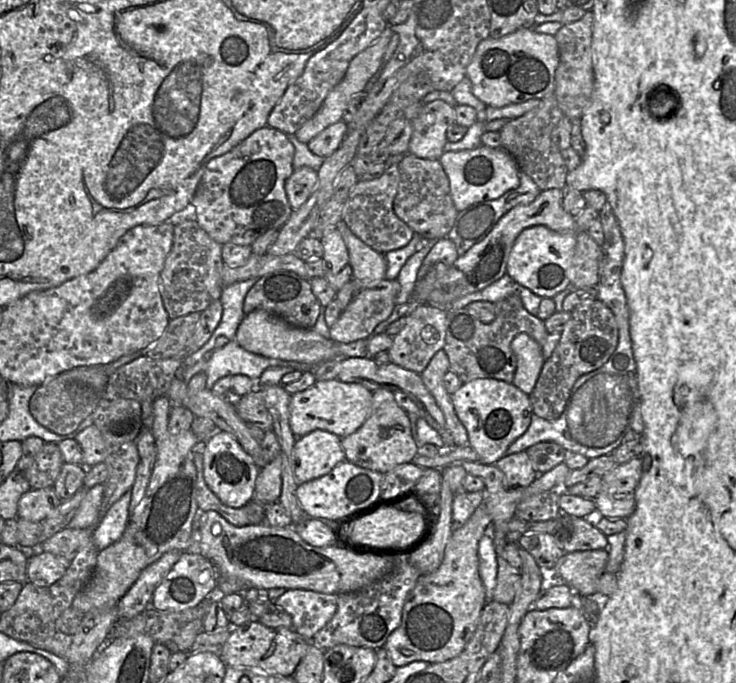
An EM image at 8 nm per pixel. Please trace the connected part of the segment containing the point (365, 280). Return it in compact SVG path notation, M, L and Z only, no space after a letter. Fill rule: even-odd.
M341 221L336 226L349 254L352 277L360 289L372 288L385 280L387 263L384 254L380 254L357 238Z

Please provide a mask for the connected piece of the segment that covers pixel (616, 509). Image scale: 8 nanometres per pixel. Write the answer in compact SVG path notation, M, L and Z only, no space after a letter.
M637 457L630 461L618 464L612 470L604 474L602 486L594 501L596 515L611 519L628 519L636 508L635 491L643 474L643 458Z

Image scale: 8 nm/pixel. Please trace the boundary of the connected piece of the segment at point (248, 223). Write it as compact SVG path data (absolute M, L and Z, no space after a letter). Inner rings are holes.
M268 126L256 130L229 152L211 159L206 164L190 203L193 218L210 238L220 245L232 243L251 246L266 232L279 230L293 211L285 192L285 182L294 172L294 154L294 146L285 133Z

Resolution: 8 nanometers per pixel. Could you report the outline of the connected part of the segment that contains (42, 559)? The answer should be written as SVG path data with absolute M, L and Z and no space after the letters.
M27 551L27 581L49 587L66 572L71 561L44 551Z

